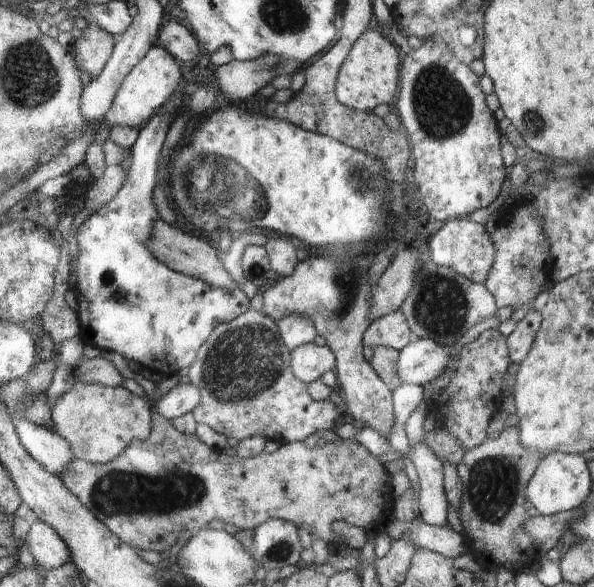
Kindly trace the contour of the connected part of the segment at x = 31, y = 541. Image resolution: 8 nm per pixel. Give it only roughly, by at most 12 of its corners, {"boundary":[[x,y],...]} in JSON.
{"boundary":[[35,520],[25,543],[38,565],[58,569],[72,562],[57,530]]}

